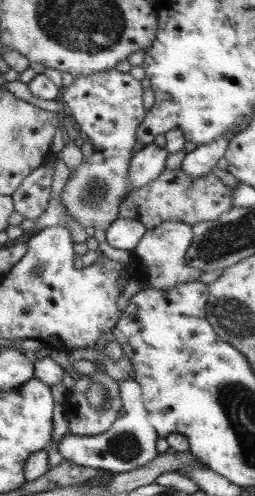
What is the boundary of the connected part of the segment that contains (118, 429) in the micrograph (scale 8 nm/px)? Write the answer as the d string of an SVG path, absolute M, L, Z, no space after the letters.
M132 379L118 382L121 406L125 409L122 417L117 417L107 431L93 436L63 436L58 443L58 453L65 461L87 467L121 473L143 466L151 462L158 455L156 442L158 436L152 426L147 422L145 409L141 403L141 388Z

